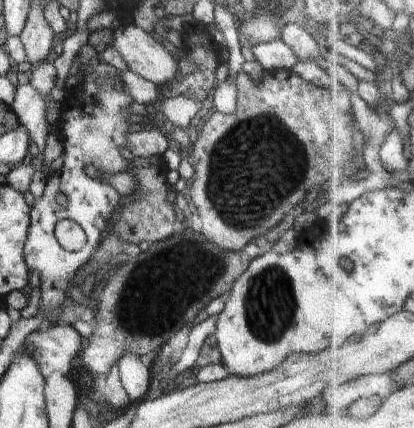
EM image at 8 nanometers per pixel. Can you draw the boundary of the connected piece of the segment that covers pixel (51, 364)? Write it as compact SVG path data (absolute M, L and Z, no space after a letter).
M72 325L50 326L24 337L25 348L44 377L54 372L67 377L85 343Z

